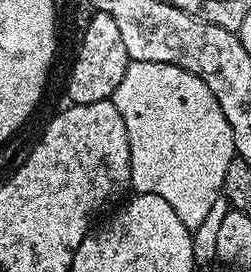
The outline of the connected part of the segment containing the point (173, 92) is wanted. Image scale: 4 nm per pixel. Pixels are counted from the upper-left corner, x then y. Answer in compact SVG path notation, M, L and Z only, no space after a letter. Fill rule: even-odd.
M131 61L122 74L122 82L118 82L118 90L114 90L111 99L118 106L118 114L122 114L122 122L126 122L126 138L130 142L130 174L131 187L137 193L158 194L158 198L166 198L182 218L182 222L190 230L202 226L208 208L208 176L216 176L216 112L222 112L218 106L218 98L194 74L182 70L178 66L170 66L166 62Z

